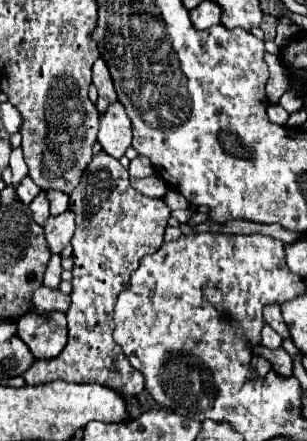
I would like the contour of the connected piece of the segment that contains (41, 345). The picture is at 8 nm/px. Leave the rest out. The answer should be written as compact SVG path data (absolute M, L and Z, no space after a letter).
M49 313L49 317L21 317L17 335L27 343L37 359L57 357L67 343L65 313Z

